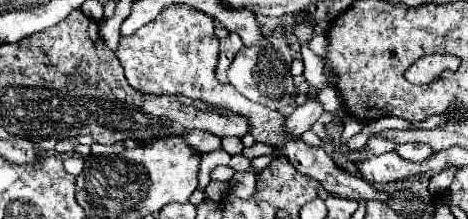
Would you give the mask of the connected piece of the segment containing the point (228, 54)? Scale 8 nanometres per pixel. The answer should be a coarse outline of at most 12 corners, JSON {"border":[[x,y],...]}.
{"border":[[234,33],[220,41],[218,81],[228,83],[226,71],[242,49],[242,39]]}

